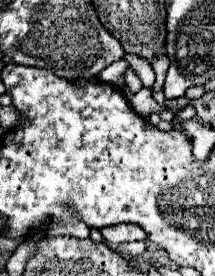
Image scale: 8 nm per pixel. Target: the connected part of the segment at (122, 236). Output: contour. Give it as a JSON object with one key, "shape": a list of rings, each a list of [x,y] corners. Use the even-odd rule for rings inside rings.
{"shape":[[[116,224],[116,226],[108,226],[108,228],[102,228],[100,230],[104,240],[108,244],[122,244],[122,242],[134,242],[134,240],[144,240],[146,234],[140,226],[134,226],[134,224]]]}

